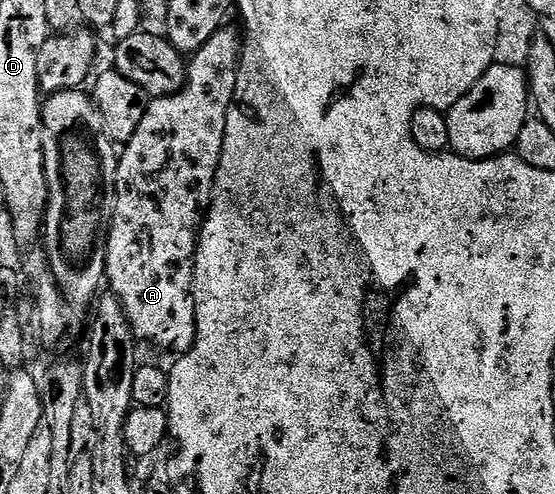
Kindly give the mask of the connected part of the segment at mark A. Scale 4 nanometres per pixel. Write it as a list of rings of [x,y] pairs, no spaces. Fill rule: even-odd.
[[[237,30],[225,31],[221,32],[222,83],[218,79],[191,78],[182,90],[155,98],[155,103],[153,100],[147,106],[144,121],[140,121],[136,133],[121,148],[118,167],[112,176],[112,187],[114,183],[114,195],[118,200],[114,203],[114,220],[111,223],[109,220],[104,235],[105,282],[115,287],[111,288],[122,300],[135,336],[158,347],[171,347],[174,353],[186,351],[194,343],[194,253],[198,249],[204,216],[212,202],[214,178],[224,145],[226,114],[234,102],[238,80],[240,35]]]

